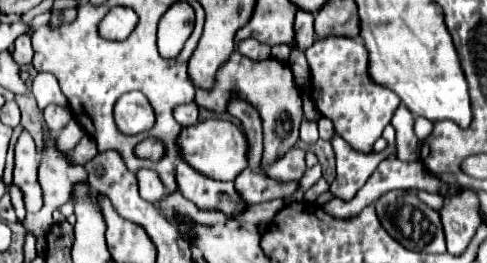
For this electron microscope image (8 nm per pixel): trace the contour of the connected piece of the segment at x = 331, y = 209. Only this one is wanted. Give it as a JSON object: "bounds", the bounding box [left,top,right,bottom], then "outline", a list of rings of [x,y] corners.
{"bounds":[324,159,448,217],"outline":[[[386,159],[386,161],[382,161],[382,163],[378,165],[376,173],[372,173],[372,177],[368,179],[368,183],[354,195],[354,199],[344,202],[335,197],[324,205],[324,209],[328,209],[328,213],[332,213],[334,217],[352,217],[352,215],[356,215],[360,209],[364,209],[368,203],[372,205],[380,195],[384,195],[386,191],[392,191],[392,189],[422,189],[422,191],[440,193],[440,195],[446,195],[446,193],[448,193],[448,187],[446,187],[438,177],[434,177],[428,169],[424,169],[420,161],[402,163],[402,161],[398,161],[398,159]]]}

